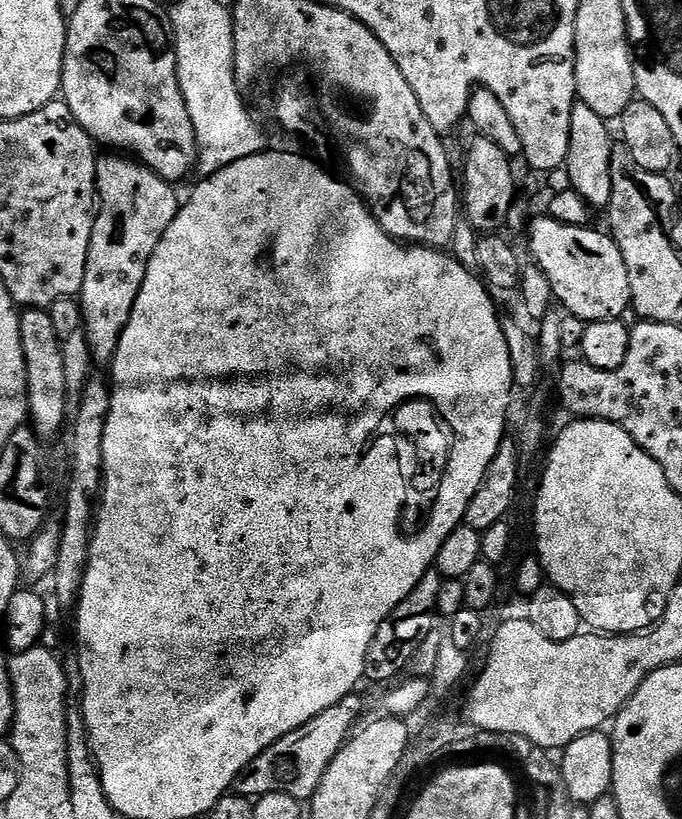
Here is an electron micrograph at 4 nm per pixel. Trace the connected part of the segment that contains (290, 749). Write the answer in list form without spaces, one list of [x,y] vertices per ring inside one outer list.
[[[356,694],[348,696],[341,704],[330,706],[330,710],[322,710],[322,714],[306,722],[306,726],[298,726],[298,730],[286,734],[286,738],[278,738],[274,746],[262,750],[262,754],[258,754],[258,758],[254,758],[254,762],[238,774],[231,791],[237,796],[252,798],[266,794],[290,794],[290,798],[311,801],[322,782],[322,774],[326,774],[326,766],[334,762],[334,754],[338,754],[341,746],[348,741],[357,727],[356,719],[364,712],[364,704],[358,697]]]

